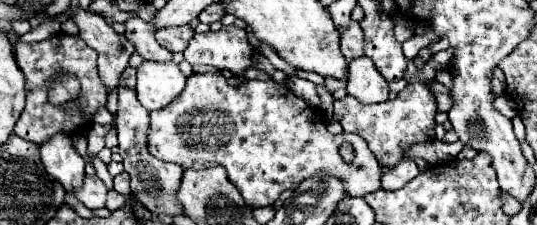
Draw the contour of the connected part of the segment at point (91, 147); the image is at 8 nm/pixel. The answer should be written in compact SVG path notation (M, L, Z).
M112 121L110 124L101 125L94 123L87 135L88 141L88 154L90 156L97 155L101 151L103 146L103 137L109 132L109 130L115 125Z

